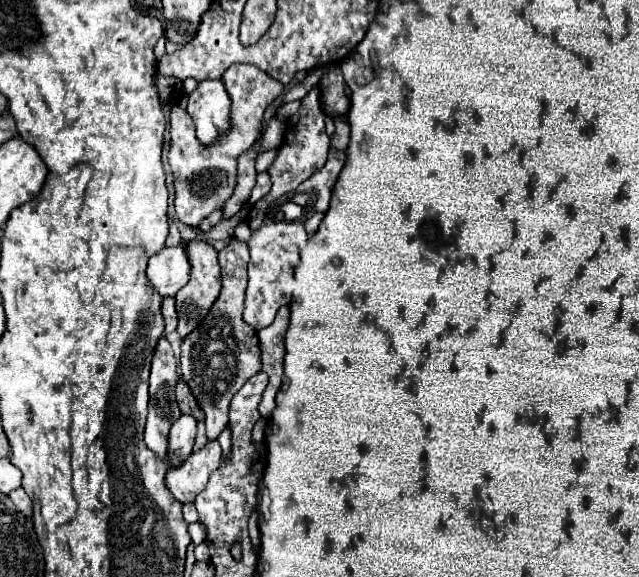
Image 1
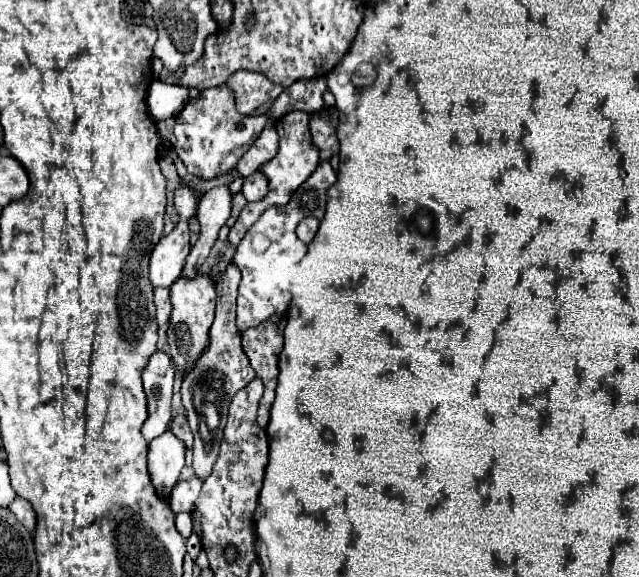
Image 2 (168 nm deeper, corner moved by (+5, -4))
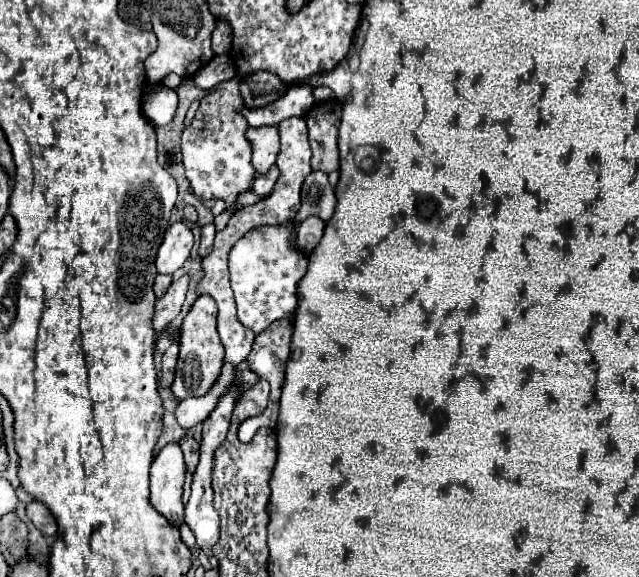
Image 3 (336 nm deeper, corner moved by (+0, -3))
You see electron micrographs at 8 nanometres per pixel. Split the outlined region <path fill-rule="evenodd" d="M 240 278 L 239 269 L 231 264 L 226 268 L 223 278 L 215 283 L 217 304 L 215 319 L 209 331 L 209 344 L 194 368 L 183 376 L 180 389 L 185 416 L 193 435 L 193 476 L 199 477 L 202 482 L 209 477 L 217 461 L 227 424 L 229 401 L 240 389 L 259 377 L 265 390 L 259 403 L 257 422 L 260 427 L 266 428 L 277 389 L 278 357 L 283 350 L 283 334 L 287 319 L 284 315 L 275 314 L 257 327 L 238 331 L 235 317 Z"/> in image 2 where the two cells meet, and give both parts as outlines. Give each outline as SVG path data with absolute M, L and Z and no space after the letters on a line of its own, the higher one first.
M231 264L226 268L223 278L215 283L217 304L215 319L209 331L209 344L194 368L183 376L180 389L185 416L193 435L193 476L199 477L202 482L209 477L217 461L227 424L229 401L256 378L256 372L242 350L241 332L235 323L240 278L239 269Z
M275 314L268 318L267 321L260 323L257 327L251 327L247 331L241 332L242 350L248 356L250 366L256 372L264 384L264 393L259 403L257 412L257 422L262 428L266 428L270 421L270 411L275 398L278 381L278 362L283 350L283 334L287 325L287 319L284 315Z

